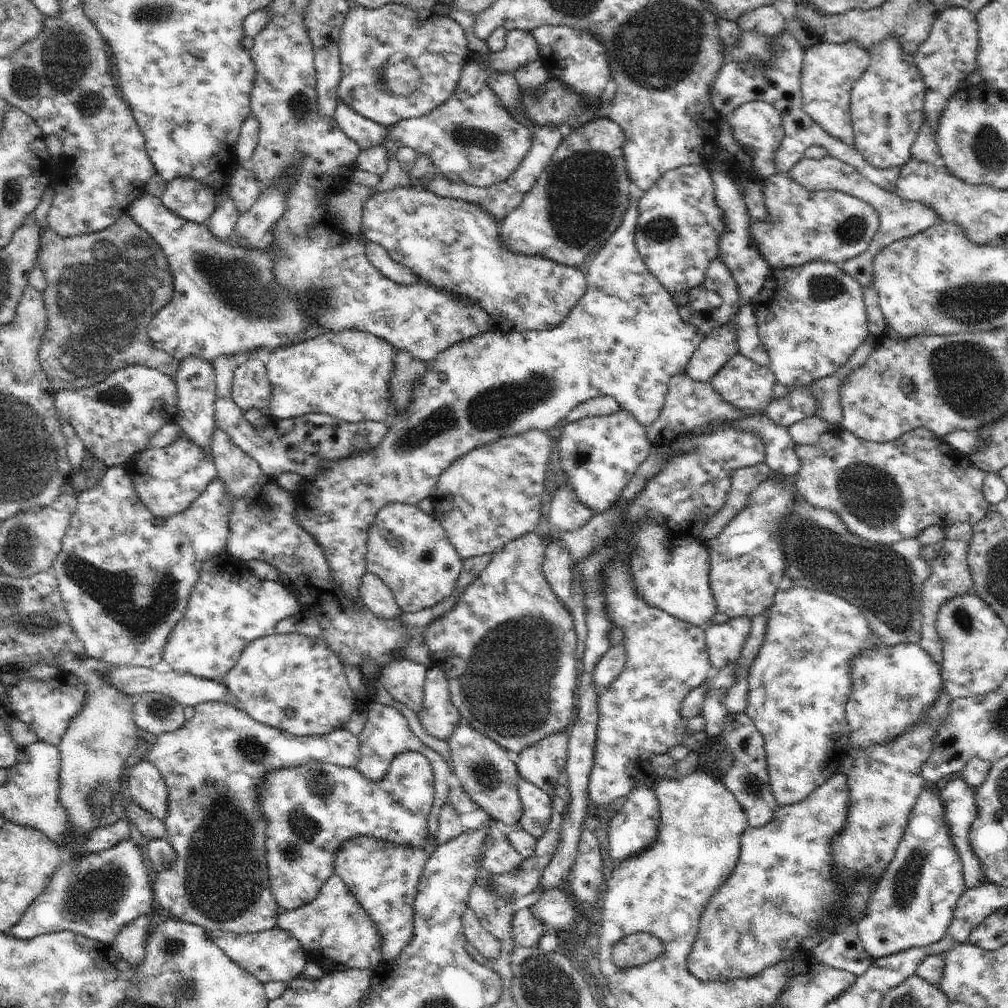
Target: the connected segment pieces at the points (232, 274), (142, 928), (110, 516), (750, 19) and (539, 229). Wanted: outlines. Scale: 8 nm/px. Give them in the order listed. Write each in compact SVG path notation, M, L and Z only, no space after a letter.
M146 192L132 201L126 213L158 243L172 273L172 296L168 304L152 317L147 332L151 343L159 351L164 351L179 361L186 357L198 357L213 364L218 357L251 353L258 346L274 348L286 337L292 340L302 332L314 332L318 328L315 319L308 319L294 299L281 294L282 291L273 279L273 245L266 244L267 239L256 249L234 245L232 236L226 241L217 241L206 224L199 225L181 219L164 206L161 198Z
M149 916L132 921L118 933L111 946L130 965L139 965L145 955L145 943L150 929Z
M122 465L108 467L106 472L104 472L104 476L99 479L96 485L89 489L86 488L78 494L76 510L70 519L68 530L63 538L61 551L58 553L51 571L58 579L69 621L76 636L83 642L86 657L100 659L114 665L150 668L154 668L162 660L168 635L176 626L176 623L184 616L190 593L198 582L204 563L209 559L214 559L216 556L224 557L227 555L227 538L230 534L229 520L232 507L233 494L229 493L228 489L225 489L225 482L221 481L221 478L217 476L184 512L168 518L156 516L137 497L132 477Z
M772 4L743 12L737 20L741 31L757 30L765 35L776 35L784 30L784 17Z
M598 117L573 130L572 136L558 145L552 160L520 206L504 218L501 241L515 253L544 255L553 261L578 267L590 250L603 246L614 234L627 211L632 182L623 155L625 142L624 131L609 117Z

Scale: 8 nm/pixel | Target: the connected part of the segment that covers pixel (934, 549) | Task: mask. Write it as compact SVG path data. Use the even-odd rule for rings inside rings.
M944 539L933 545L923 548L923 557L931 566L931 573L921 586L919 603L922 611L921 639L919 645L925 650L930 658L940 667L943 652L936 632L935 622L939 608L951 598L973 590L972 573L967 559L968 544L964 541Z

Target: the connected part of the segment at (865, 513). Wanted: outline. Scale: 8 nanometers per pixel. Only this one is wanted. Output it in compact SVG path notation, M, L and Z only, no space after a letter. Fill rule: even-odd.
M839 427L828 430L828 432L819 436L819 440L815 445L796 445L795 453L799 456L800 461L800 468L793 476L796 494L817 509L828 509L833 513L838 513L838 517L841 518L849 533L874 544L893 545L906 539L916 539L929 526L939 526L944 530L951 524L956 523L968 523L974 526L984 518L990 505L983 495L983 482L987 473L977 469L964 453L952 448L947 442L942 441L931 430L924 427L904 433L896 440L885 443L864 440L849 430Z

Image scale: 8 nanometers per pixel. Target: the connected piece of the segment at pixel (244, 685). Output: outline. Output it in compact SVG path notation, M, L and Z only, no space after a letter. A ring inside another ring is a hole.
M272 633L256 638L222 678L227 691L236 698L237 709L295 737L321 737L344 729L356 710L356 696L343 666L323 637Z

